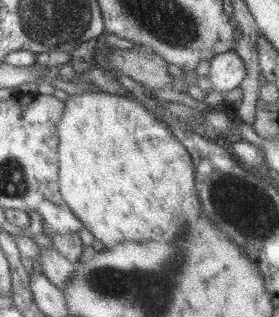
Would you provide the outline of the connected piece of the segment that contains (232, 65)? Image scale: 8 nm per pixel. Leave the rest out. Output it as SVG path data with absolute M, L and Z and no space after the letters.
M230 49L213 55L209 64L208 78L212 90L219 91L222 95L239 87L246 74L243 61Z

